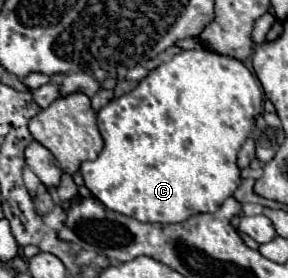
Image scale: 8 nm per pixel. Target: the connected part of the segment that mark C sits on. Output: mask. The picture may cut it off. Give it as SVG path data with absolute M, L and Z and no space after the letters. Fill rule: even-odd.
M193 49L193 51L181 51L177 53L171 61L159 65L157 69L149 71L149 75L129 93L125 93L119 99L113 99L111 103L107 103L99 115L97 115L97 123L99 123L99 133L105 141L103 151L99 153L99 157L95 161L85 161L81 165L81 175L85 181L85 187L111 211L129 215L137 221L143 223L181 223L185 219L189 219L191 215L201 215L201 213L215 213L219 209L219 205L233 195L233 191L239 187L241 183L241 171L237 167L237 151L241 149L243 141L249 137L249 133L253 131L255 125L255 117L263 111L263 93L261 87L257 83L257 79L251 75L251 71L237 59L233 57L225 57L219 53L213 53L209 49Z

